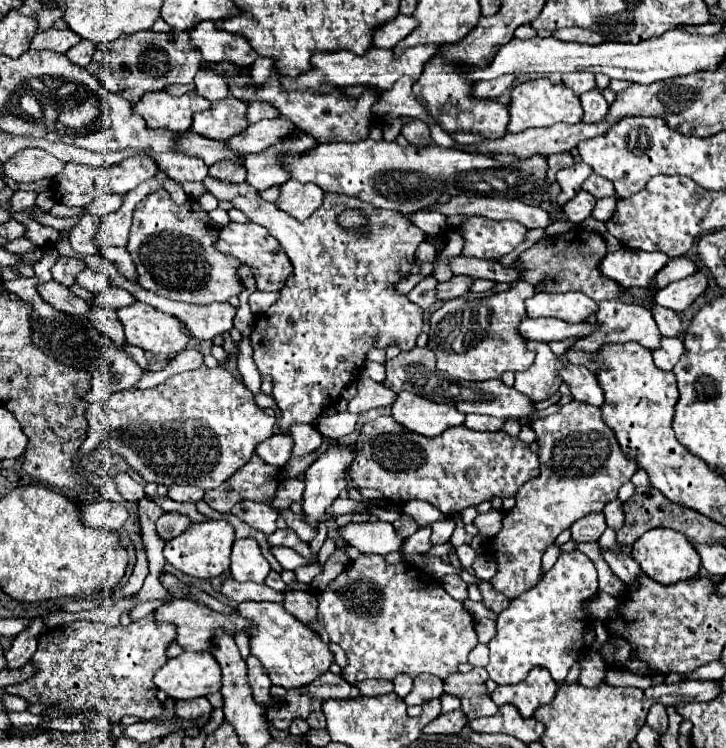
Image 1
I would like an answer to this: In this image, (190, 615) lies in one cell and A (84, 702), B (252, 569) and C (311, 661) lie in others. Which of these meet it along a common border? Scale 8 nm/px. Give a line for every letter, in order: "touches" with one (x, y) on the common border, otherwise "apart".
A: touches (166, 623)
B: apart
C: touches (245, 619)

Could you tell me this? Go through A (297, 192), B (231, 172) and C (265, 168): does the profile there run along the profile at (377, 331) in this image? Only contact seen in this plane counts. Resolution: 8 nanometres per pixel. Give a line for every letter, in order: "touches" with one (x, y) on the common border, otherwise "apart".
A: touches (298, 219)
B: touches (225, 181)
C: touches (252, 186)

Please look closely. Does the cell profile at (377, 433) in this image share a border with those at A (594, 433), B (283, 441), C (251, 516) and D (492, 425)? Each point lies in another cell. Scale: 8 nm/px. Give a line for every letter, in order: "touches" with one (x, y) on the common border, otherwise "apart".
A: touches (531, 478)
B: apart
C: apart
D: touches (480, 430)

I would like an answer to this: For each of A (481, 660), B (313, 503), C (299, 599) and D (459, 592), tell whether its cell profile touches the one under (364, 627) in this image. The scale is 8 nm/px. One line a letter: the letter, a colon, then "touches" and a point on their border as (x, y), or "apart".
A: touches (470, 651)
B: apart
C: touches (317, 606)
D: touches (448, 593)

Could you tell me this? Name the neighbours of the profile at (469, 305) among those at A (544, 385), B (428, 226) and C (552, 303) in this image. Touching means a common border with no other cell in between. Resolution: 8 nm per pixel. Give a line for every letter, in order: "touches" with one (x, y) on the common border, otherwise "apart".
A: touches (533, 360)
B: apart
C: touches (524, 304)

